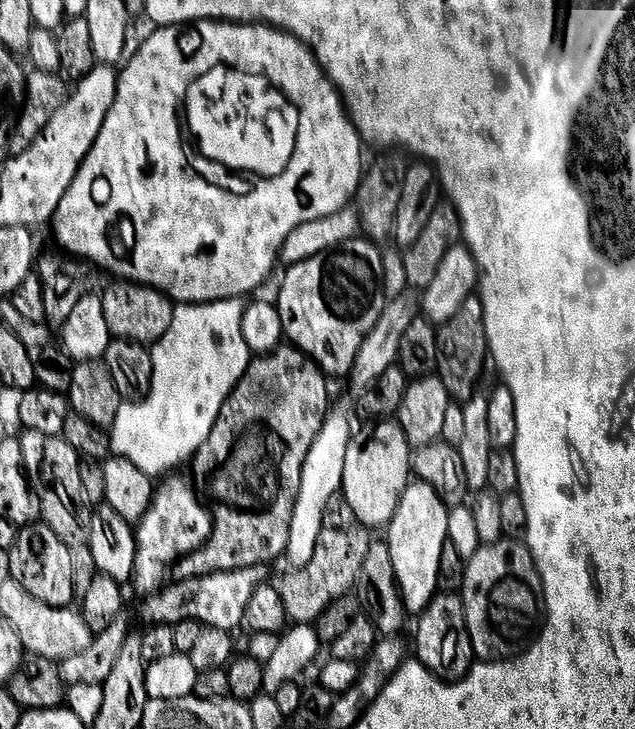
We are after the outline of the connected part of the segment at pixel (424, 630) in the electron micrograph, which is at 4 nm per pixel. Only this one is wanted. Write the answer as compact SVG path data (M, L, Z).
M437 594L429 603L428 608L418 616L418 622L420 625L416 628L415 659L419 660L433 676L445 682L463 680L474 663L474 657L472 657L474 641L472 633L468 630L463 595L444 596L444 594Z

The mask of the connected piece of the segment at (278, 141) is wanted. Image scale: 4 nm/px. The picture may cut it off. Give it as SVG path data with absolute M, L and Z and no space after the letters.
M197 20L194 24L169 24L155 29L153 36L148 36L144 40L144 45L131 56L130 59L119 69L116 82L116 97L114 106L110 106L110 114L106 114L106 122L102 122L102 130L90 150L90 154L82 162L74 182L70 182L70 188L62 198L58 206L54 219L51 221L50 228L56 231L56 240L65 248L67 255L72 258L79 258L89 265L97 264L100 268L105 268L108 272L113 272L113 277L119 278L124 282L133 284L145 284L147 288L157 288L163 292L169 300L181 304L212 304L216 300L234 300L247 297L247 292L252 292L255 288L260 288L264 284L264 279L272 272L272 267L277 267L280 247L290 238L290 230L298 230L302 222L314 222L314 218L326 218L330 214L338 214L343 208L349 207L353 203L356 190L366 173L366 163L364 156L360 153L362 141L360 135L356 133L356 128L352 121L348 119L348 114L343 100L331 80L324 74L316 60L316 55L307 44L303 44L298 37L291 32L282 32L278 28L273 28L266 24L237 24L235 22L225 22L222 20Z

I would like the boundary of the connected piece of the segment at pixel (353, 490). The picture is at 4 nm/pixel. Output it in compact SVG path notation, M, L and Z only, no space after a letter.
M384 418L371 427L365 436L357 435L348 445L342 495L357 521L369 530L377 530L392 523L398 502L413 479L414 449L406 442L406 434L395 419Z

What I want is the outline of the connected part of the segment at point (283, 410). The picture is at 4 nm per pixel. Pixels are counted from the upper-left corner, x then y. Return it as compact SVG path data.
M295 346L275 348L272 353L261 355L259 358L253 359L252 363L249 364L246 374L238 382L236 389L226 398L226 402L214 422L214 430L210 430L210 438L206 438L206 442L202 442L202 446L197 449L190 461L190 469L192 468L193 476L191 476L191 479L194 481L194 487L197 493L202 494L203 499L210 505L212 533L208 541L197 552L192 552L188 556L182 557L174 566L174 576L177 581L196 580L199 576L213 576L219 572L236 572L239 568L268 566L271 565L271 560L276 560L279 556L281 559L287 553L288 539L290 538L290 522L292 521L294 506L298 498L298 490L302 482L302 466L310 454L310 446L314 446L314 442L322 430L324 421L330 415L330 409L328 409L328 384L330 384L329 377L320 371L320 367L309 356L305 356Z

